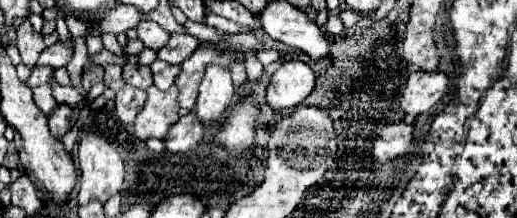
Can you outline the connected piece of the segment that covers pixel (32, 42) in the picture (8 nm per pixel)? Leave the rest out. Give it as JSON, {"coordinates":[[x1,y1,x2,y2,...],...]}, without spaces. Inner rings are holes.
{"coordinates":[[23,20,23,24,19,24,19,54,21,54,21,62,27,68,33,68,39,60,39,54,47,48,43,42,43,36,39,32,35,32,29,24,29,20]]}

